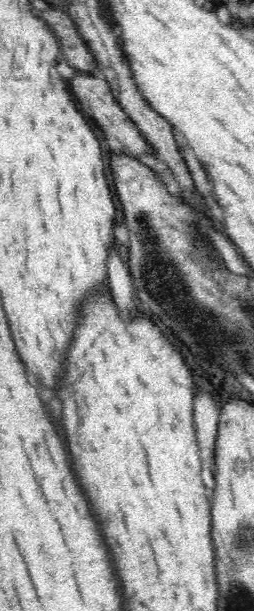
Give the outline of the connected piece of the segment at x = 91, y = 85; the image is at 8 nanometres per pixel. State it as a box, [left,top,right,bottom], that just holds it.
[68,71,153,157]

